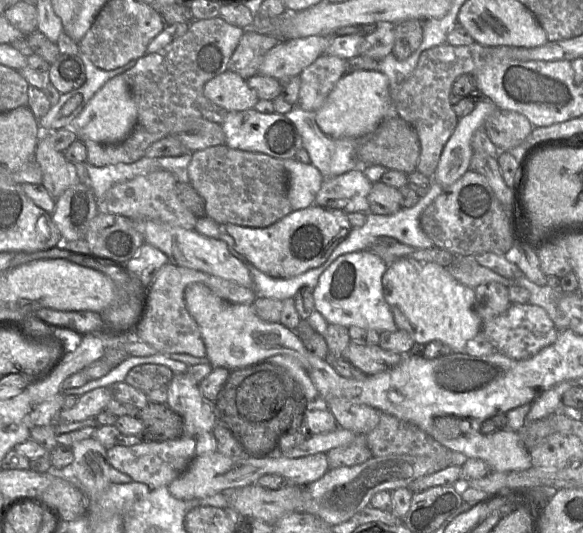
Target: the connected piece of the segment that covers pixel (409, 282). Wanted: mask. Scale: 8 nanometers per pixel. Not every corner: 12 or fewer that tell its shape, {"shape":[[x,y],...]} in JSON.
{"shape":[[399,259],[382,286],[396,326],[454,353],[481,331],[474,289]]}

